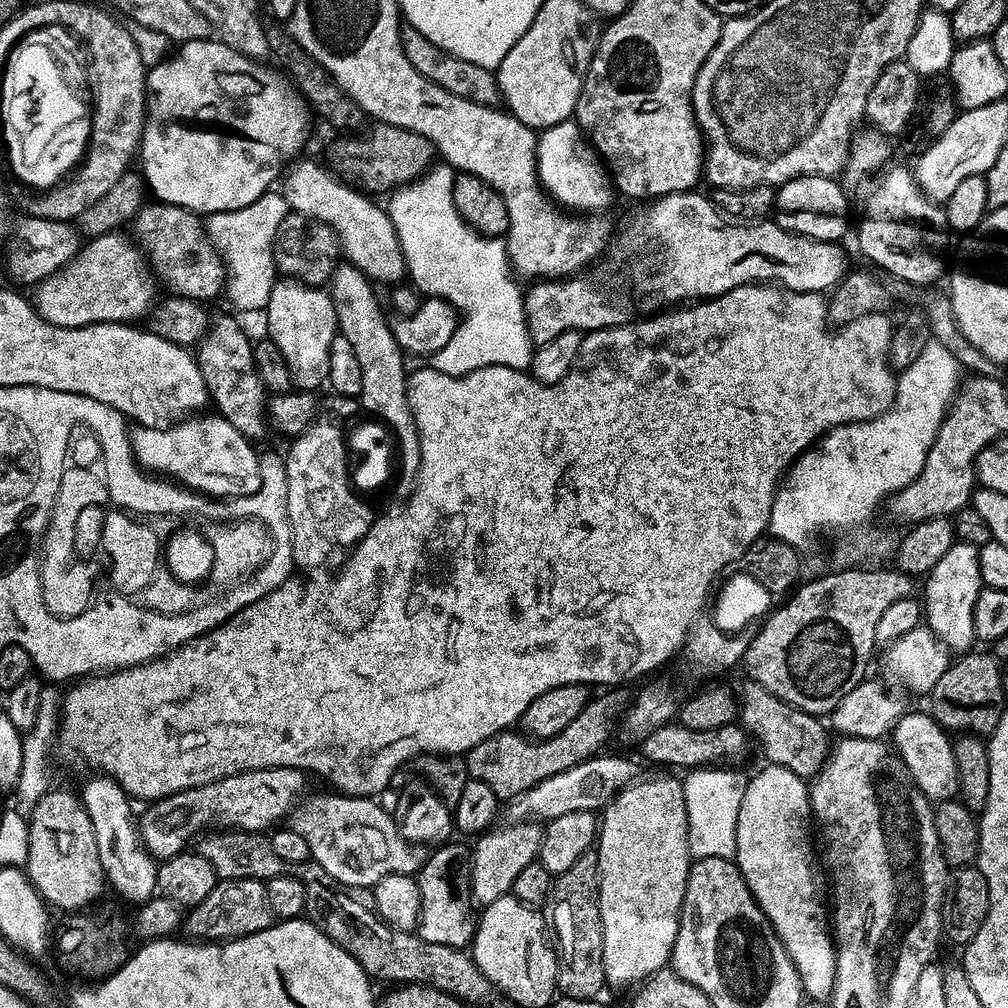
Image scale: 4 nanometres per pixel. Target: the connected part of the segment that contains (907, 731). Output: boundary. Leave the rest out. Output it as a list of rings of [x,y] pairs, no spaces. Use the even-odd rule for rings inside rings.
[[[913,711],[904,716],[895,728],[895,751],[898,753],[914,782],[933,802],[948,802],[957,795],[956,783],[956,750],[949,733],[945,732],[931,715]]]

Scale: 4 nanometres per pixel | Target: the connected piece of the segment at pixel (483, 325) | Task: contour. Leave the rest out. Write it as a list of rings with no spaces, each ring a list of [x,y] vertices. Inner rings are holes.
[[[436,166],[424,177],[399,189],[391,197],[390,215],[396,227],[401,248],[408,260],[408,271],[415,287],[429,297],[445,300],[462,314],[462,323],[448,346],[431,357],[430,367],[442,374],[469,376],[474,370],[490,366],[531,369],[534,355],[532,336],[528,332],[526,296],[516,285],[513,265],[509,261],[508,245],[503,239],[480,235],[468,227],[454,206],[454,182],[457,173],[448,166]]]

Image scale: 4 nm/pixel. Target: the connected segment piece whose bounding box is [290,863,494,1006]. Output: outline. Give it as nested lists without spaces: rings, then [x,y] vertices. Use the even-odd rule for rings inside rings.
[[[311,863],[293,864],[290,872],[305,887],[307,919],[338,947],[346,950],[346,954],[354,957],[369,977],[396,980],[392,982],[400,986],[423,984],[426,988],[436,988],[456,1000],[462,1000],[468,1006],[491,1002],[494,986],[465,949],[438,946],[434,942],[426,942],[418,934],[393,931],[369,905],[367,907],[354,900],[351,893],[338,889],[319,875]]]

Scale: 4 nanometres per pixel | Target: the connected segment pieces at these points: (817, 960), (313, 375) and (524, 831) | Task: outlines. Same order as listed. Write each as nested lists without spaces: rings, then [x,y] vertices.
[[[773,766],[766,768],[765,772],[758,773],[756,777],[753,775],[749,779],[748,786],[745,790],[745,798],[742,802],[741,812],[737,816],[736,855],[734,860],[739,865],[740,872],[744,876],[744,881],[748,884],[753,897],[759,904],[761,910],[768,915],[768,920],[772,923],[773,928],[776,929],[778,938],[784,943],[784,949],[788,951],[788,957],[791,958],[800,975],[800,982],[804,987],[805,997],[809,1001],[824,1000],[824,1002],[828,1002],[831,1001],[832,992],[836,988],[836,946],[834,943],[834,933],[830,927],[829,909],[826,907],[825,901],[824,904],[820,901],[820,880],[816,877],[816,860],[812,857],[812,836],[808,833],[808,823],[811,825],[814,820],[810,784],[807,779],[799,777],[796,773],[791,773],[788,769]]]
[[[281,279],[274,286],[266,309],[267,335],[282,352],[292,371],[293,385],[302,392],[316,392],[329,383],[331,346],[340,331],[336,304],[323,287],[308,287],[299,280]]]
[[[509,823],[509,828],[497,827],[475,841],[472,853],[472,898],[477,905],[487,906],[498,902],[498,898],[511,893],[518,874],[526,866],[537,863],[540,859],[540,847],[544,845],[544,828],[539,823]]]

